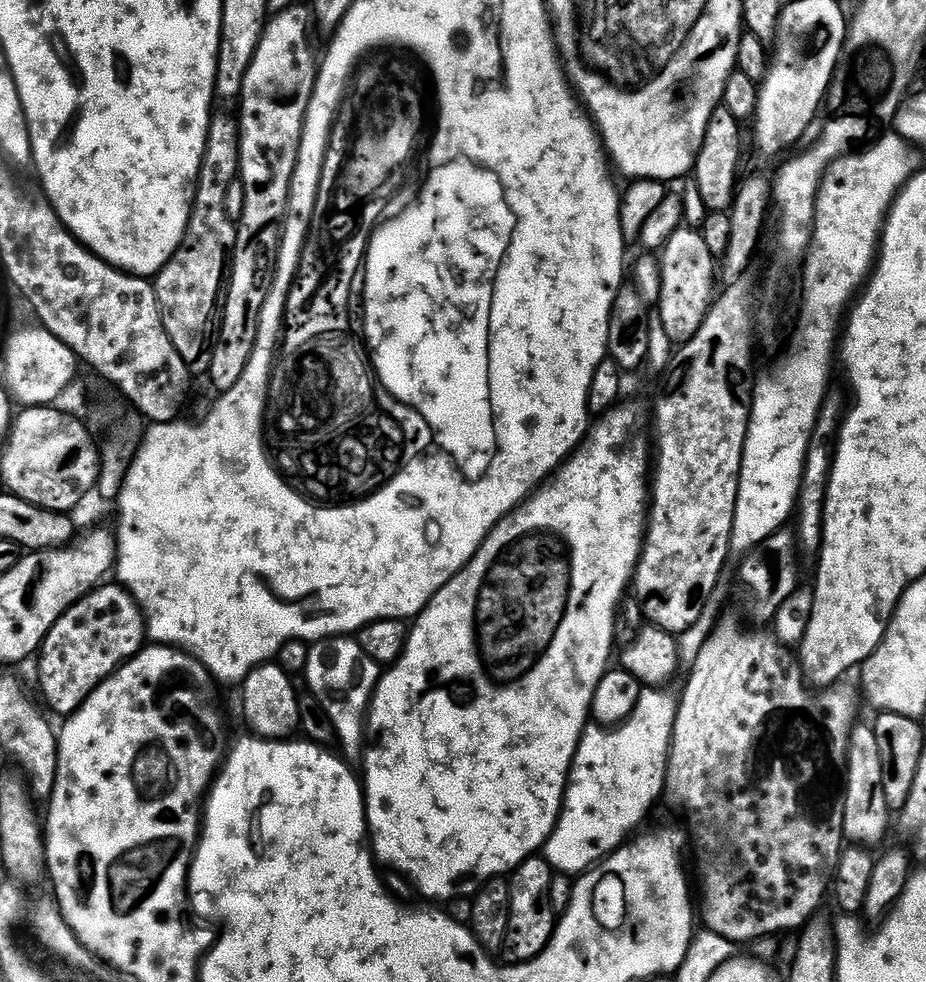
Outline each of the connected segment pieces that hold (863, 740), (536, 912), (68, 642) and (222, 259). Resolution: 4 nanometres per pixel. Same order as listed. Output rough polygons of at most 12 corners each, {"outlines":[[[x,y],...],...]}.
{"outlines":[[[875,727],[848,733],[844,834],[855,845],[888,832]],[[528,857],[510,876],[509,965],[527,964],[552,940],[554,869]],[[116,582],[40,645],[40,692],[71,716],[139,654],[144,613]],[[202,200],[154,277],[166,334],[210,370],[236,229]]]}

